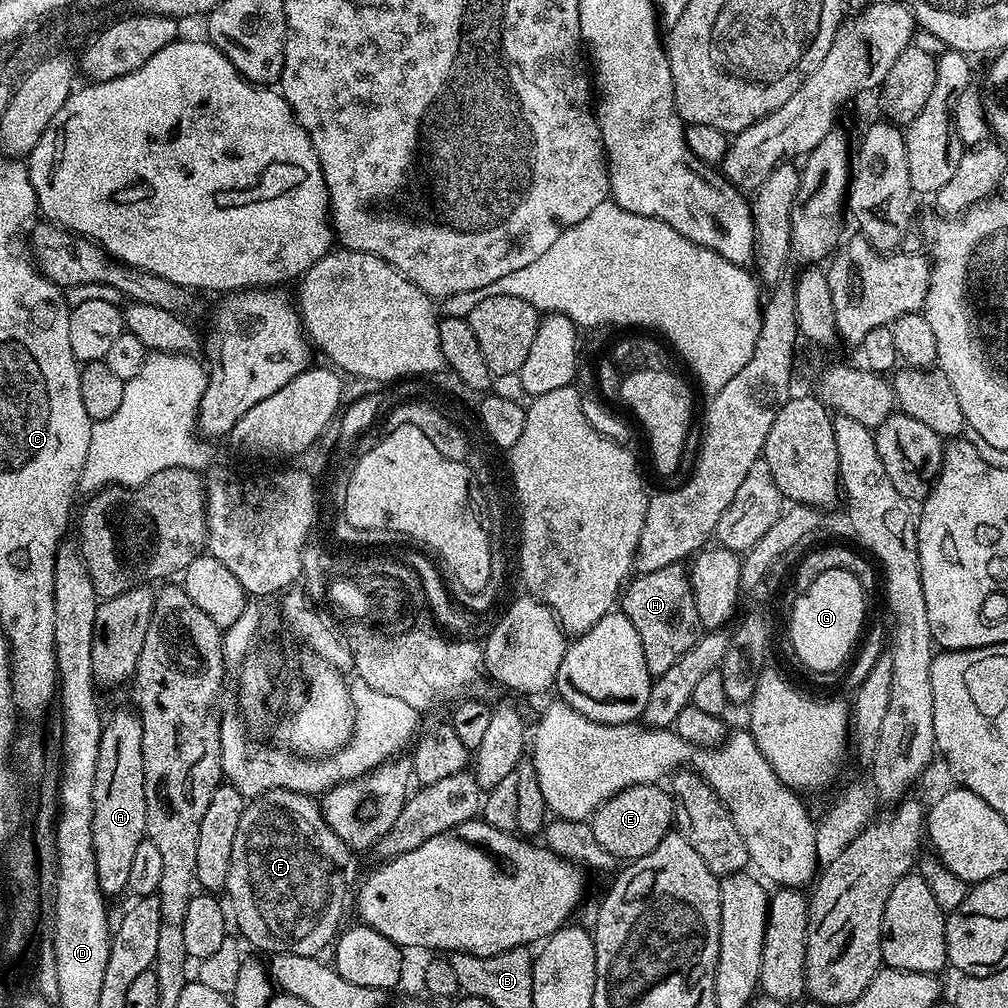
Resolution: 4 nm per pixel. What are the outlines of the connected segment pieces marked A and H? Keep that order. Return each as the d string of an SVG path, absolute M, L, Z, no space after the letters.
M124 708L107 717L100 735L98 766L94 770L92 833L100 889L105 897L112 898L127 889L134 854L146 838L146 786L139 711Z
M683 563L662 566L662 570L637 575L623 589L618 604L626 618L634 622L638 638L642 638L642 654L646 654L648 673L653 678L665 674L670 666L694 646L701 635L698 610L694 606L692 581Z

